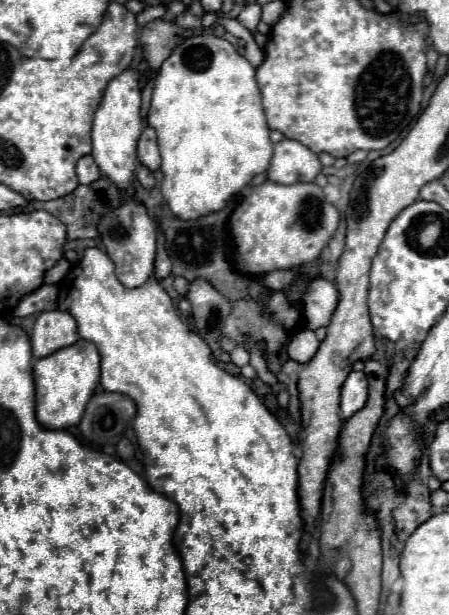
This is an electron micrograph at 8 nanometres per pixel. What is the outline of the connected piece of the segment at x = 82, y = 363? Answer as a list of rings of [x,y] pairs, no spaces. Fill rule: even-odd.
[[[79,340],[73,346],[61,348],[33,364],[35,380],[35,416],[47,430],[67,430],[79,424],[89,398],[99,384],[99,352],[95,344]]]

